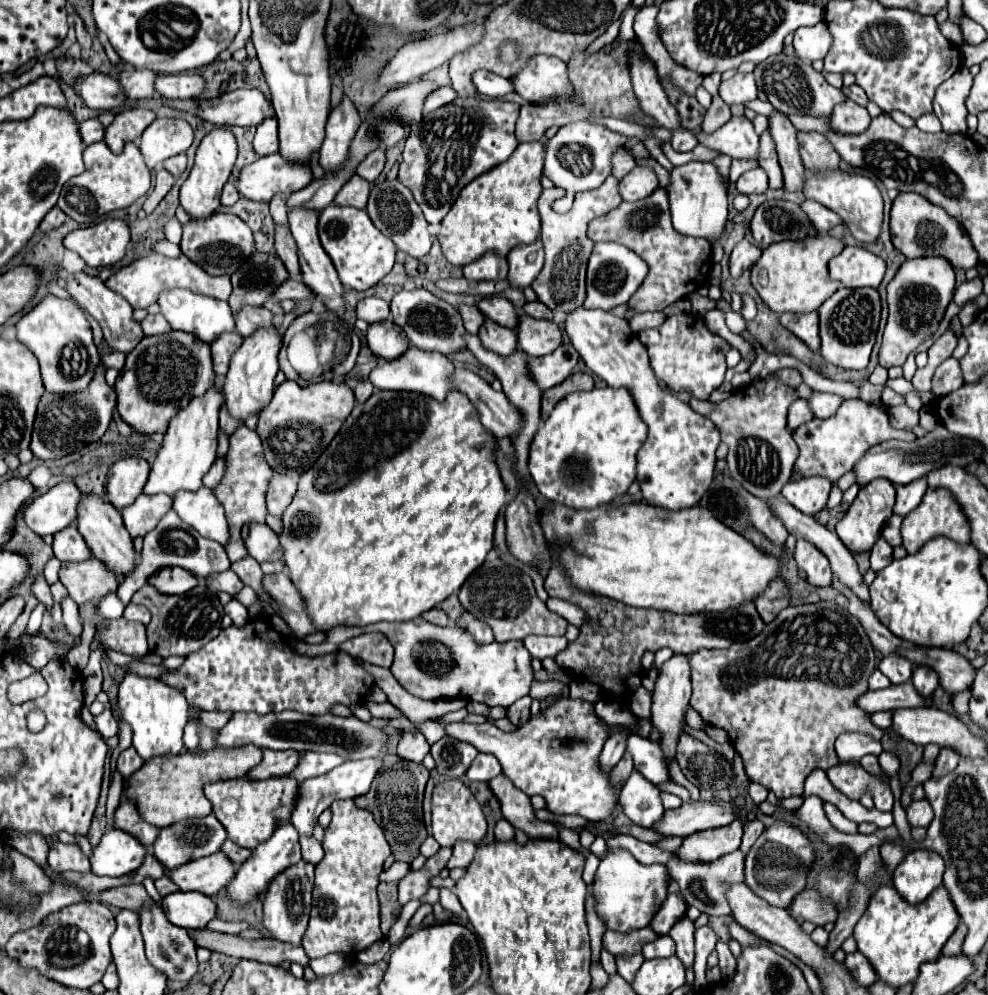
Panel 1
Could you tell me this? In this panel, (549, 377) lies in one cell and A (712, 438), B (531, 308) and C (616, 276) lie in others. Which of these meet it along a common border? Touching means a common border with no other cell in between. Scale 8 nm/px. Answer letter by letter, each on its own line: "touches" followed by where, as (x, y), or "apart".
A: touches (577, 351)
B: apart
C: apart

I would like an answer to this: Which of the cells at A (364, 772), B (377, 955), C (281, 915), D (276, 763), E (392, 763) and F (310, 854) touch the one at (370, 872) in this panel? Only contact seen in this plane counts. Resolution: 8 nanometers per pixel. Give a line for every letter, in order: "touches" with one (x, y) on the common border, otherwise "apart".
A: touches (340, 799)
B: touches (369, 946)
C: touches (310, 905)
D: apart
E: touches (376, 822)
F: touches (323, 854)

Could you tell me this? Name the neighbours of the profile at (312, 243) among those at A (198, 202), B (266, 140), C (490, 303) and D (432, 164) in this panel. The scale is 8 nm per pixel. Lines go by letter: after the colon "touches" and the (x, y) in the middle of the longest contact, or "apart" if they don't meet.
A: apart
B: apart
C: apart
D: apart

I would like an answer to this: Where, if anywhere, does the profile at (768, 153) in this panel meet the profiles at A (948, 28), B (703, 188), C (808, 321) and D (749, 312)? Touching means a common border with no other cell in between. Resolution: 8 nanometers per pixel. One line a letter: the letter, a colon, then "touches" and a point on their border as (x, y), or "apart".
A: apart
B: apart
C: apart
D: apart

